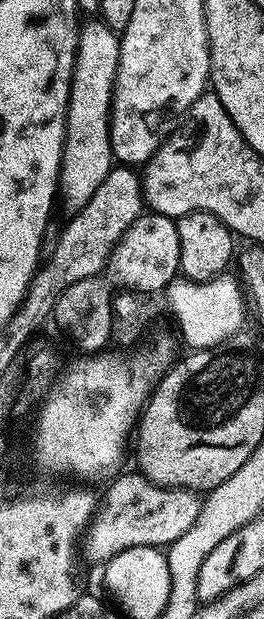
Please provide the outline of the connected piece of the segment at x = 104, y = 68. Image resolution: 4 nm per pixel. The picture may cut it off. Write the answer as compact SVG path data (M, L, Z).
M91 20L79 30L79 53L75 55L75 70L71 79L71 97L67 103L67 134L63 139L63 150L59 157L59 204L72 216L79 213L89 202L101 182L111 173L113 157L111 155L111 97L115 94L115 75L119 65L120 37L111 33L107 24Z

